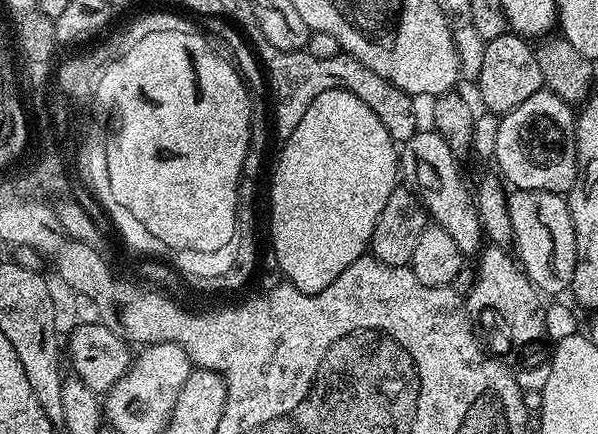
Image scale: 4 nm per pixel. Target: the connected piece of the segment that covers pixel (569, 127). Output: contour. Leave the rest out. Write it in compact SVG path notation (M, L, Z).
M541 90L526 98L522 106L503 113L494 163L500 167L499 175L509 185L512 183L513 189L568 193L576 180L576 117L573 109L552 92Z

